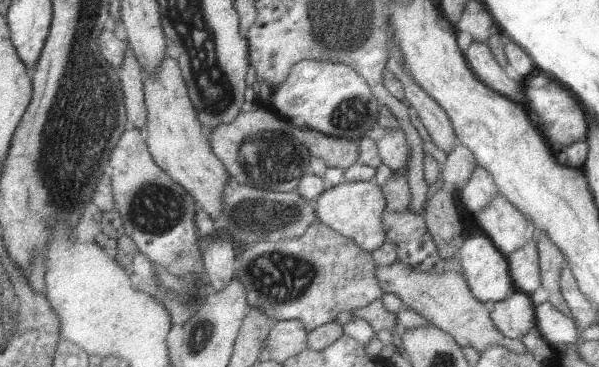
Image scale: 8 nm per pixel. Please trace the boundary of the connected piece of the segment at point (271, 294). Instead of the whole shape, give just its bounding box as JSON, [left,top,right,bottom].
[234,223,384,333]

